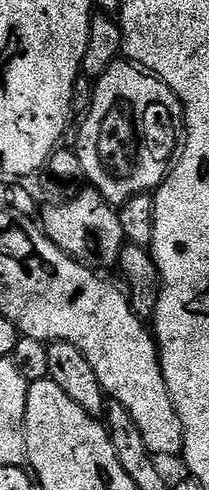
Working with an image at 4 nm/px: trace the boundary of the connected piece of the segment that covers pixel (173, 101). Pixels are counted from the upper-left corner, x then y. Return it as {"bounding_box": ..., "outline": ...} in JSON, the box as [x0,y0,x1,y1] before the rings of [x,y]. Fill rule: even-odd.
{"bounding_box":[76,58,184,206],"outline":[[[120,58],[104,74],[93,81],[94,97],[90,111],[81,121],[76,151],[80,166],[84,166],[89,187],[115,206],[128,203],[132,198],[153,193],[164,183],[180,148],[180,129],[184,124],[182,103],[176,93],[152,72]]]}

